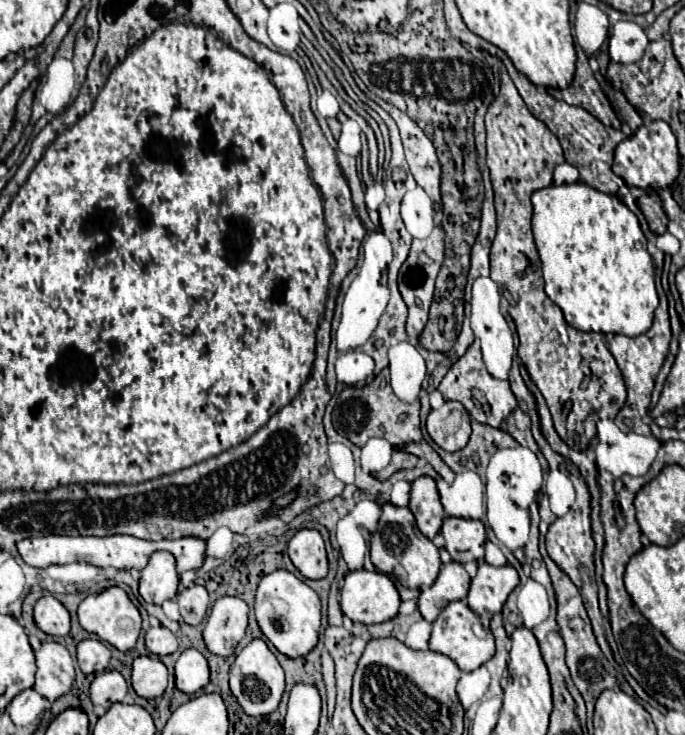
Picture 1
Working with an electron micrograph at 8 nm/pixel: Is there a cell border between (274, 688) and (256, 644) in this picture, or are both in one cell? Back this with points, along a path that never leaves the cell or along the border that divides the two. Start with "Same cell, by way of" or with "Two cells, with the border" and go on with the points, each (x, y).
Same cell, by way of (263, 667)

